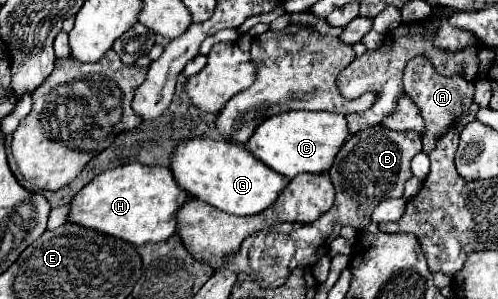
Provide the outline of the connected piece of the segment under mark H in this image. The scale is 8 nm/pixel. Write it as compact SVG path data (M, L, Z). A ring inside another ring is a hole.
M128 163L94 177L74 199L68 221L108 233L134 245L158 243L176 233L176 213L190 195L176 185L168 165Z

